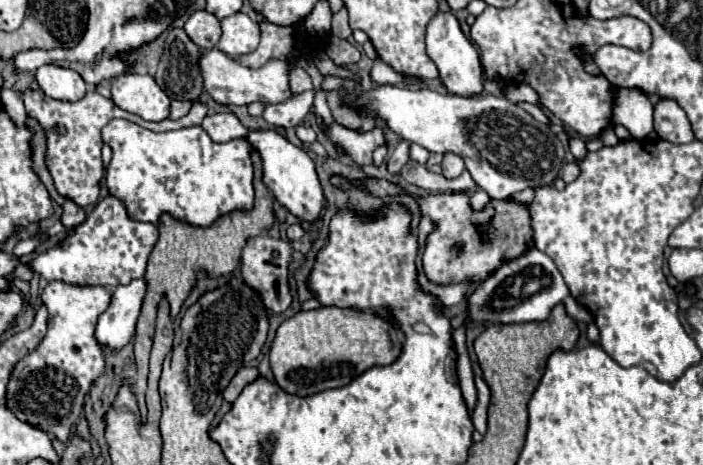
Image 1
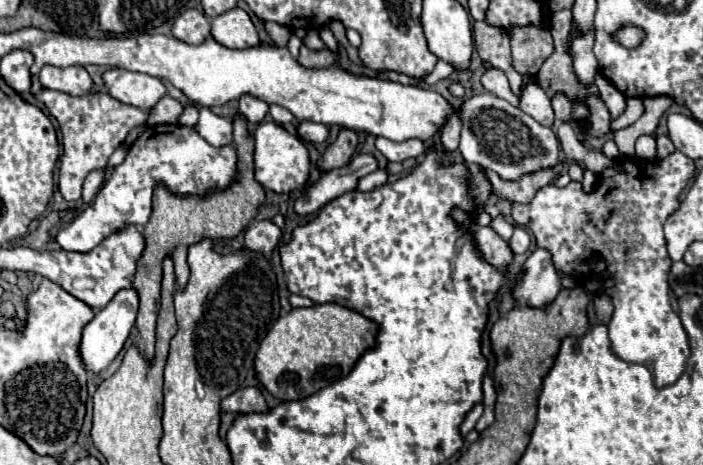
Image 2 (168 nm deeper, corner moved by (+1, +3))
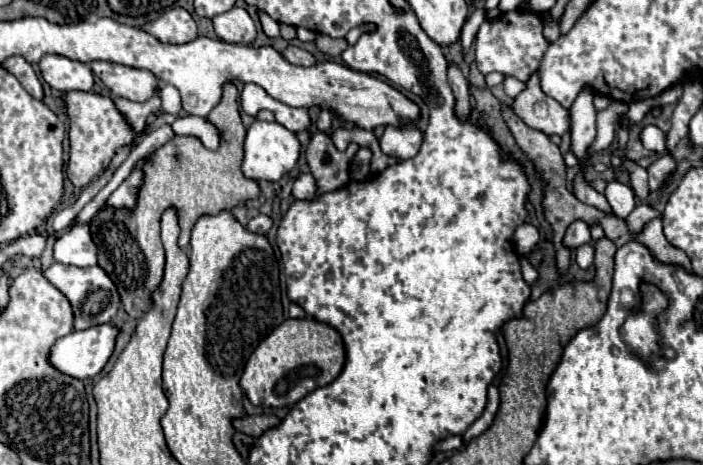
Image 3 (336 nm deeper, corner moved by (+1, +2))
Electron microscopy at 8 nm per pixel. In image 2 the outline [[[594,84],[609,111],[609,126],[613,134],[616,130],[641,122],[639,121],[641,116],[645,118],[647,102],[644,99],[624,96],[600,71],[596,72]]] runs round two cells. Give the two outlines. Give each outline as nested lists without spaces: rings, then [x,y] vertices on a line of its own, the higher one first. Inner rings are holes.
[[[600,71],[596,72],[594,84],[599,94],[601,94],[600,98],[605,102],[610,119],[614,119],[616,116],[621,115],[621,113],[625,111],[626,96],[624,96],[614,84],[610,83],[610,80],[606,79],[605,75],[602,75]]]
[[[626,97],[625,111],[621,115],[616,116],[616,118],[610,119],[610,131],[614,134],[616,130],[622,130],[623,128],[627,128],[627,126],[637,124],[641,122],[639,118],[641,116],[645,118],[646,114],[647,102],[644,99]]]

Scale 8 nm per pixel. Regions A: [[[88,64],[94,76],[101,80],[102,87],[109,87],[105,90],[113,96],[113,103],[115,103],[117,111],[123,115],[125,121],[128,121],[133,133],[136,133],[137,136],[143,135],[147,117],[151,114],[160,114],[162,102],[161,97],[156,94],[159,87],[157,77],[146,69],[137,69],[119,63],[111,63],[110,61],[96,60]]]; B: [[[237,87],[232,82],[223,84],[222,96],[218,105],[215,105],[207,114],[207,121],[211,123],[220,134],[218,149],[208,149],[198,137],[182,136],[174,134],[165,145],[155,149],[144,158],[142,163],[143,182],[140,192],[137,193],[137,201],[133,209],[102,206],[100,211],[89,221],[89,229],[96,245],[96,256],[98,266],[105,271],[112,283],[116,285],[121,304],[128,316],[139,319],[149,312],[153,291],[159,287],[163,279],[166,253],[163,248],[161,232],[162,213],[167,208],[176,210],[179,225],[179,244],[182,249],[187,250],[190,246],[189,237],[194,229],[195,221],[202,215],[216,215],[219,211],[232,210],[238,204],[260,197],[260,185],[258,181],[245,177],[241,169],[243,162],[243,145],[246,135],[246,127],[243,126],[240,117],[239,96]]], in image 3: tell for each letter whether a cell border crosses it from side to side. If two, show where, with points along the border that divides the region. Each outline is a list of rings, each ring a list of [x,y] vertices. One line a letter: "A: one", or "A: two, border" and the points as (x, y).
A: two, border (155, 94), (141, 102), (130, 100), (123, 96), (113, 97)
B: one

